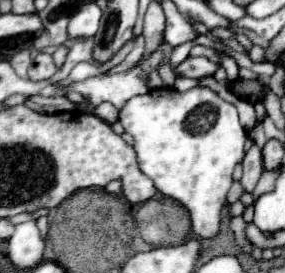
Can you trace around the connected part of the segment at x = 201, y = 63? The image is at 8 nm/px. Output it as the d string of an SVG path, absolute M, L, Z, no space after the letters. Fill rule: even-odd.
M201 56L201 58L187 58L183 64L175 68L175 74L187 78L205 78L205 76L213 76L217 70L219 66L215 62Z

